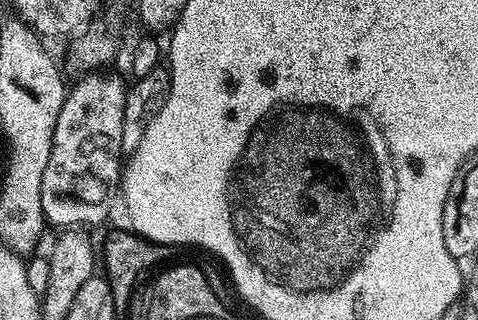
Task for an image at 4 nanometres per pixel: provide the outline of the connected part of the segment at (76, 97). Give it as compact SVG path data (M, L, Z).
M98 70L84 75L77 85L65 94L63 110L55 122L55 134L51 146L51 158L47 170L43 170L41 201L43 214L50 225L57 230L81 230L84 224L101 224L113 208L113 192L118 191L123 177L123 110L127 84L117 76L108 76L108 71Z

